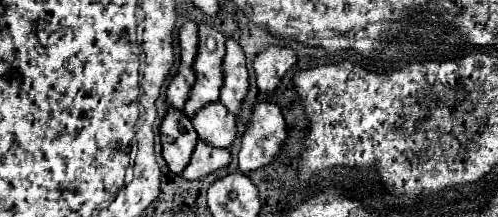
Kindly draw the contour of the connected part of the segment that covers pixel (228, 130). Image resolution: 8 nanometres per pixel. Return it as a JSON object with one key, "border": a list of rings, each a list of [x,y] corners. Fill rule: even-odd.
{"border":[[[209,103],[193,117],[193,127],[199,133],[199,139],[207,141],[213,147],[229,147],[235,139],[235,115],[221,103]]]}

